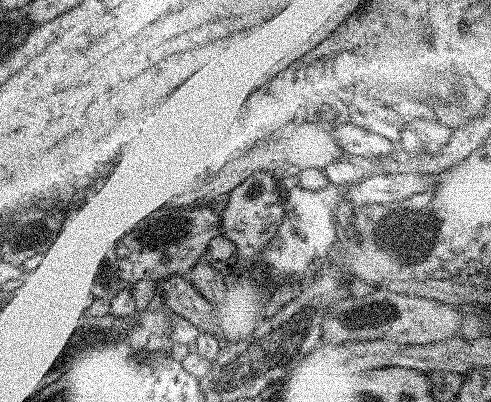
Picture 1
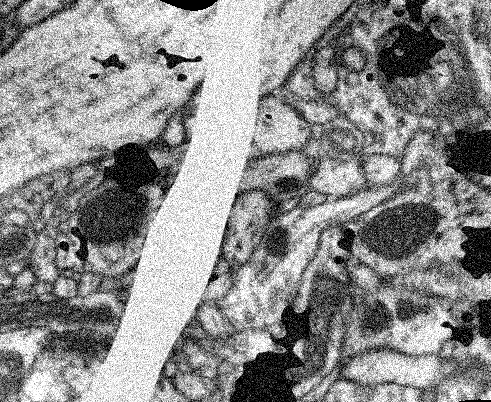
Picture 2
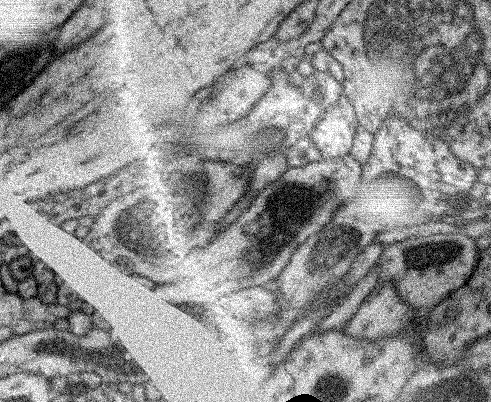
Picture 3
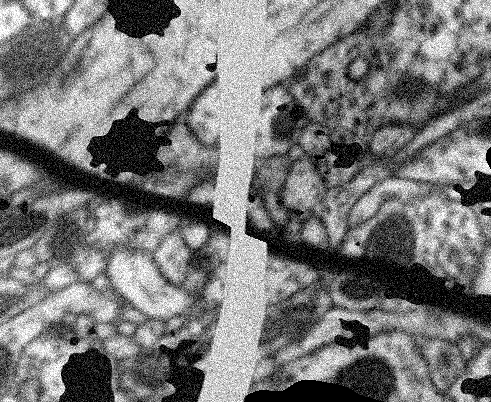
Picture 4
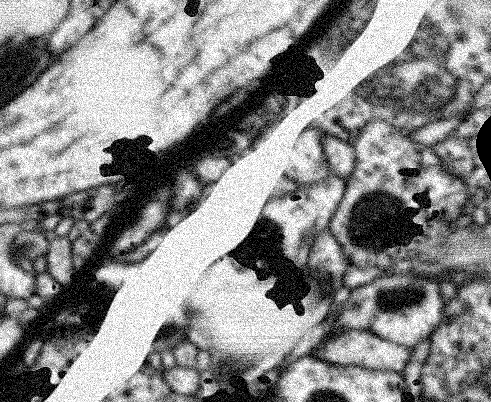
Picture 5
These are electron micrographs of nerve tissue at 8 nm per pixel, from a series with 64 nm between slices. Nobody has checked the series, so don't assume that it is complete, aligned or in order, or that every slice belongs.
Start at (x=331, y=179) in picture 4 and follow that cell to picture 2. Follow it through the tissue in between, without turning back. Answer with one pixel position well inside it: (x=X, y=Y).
(x=382, y=172)

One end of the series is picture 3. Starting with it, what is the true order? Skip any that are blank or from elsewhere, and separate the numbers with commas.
3, 5, 2, 1, 4

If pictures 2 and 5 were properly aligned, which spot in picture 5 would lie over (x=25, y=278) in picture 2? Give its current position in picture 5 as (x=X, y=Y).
(x=44, y=284)

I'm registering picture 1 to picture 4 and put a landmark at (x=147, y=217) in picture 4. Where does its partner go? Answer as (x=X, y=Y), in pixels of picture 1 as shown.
(x=174, y=244)

